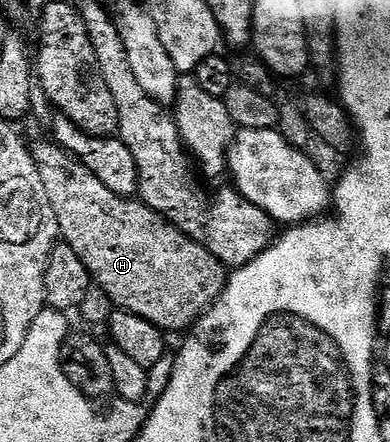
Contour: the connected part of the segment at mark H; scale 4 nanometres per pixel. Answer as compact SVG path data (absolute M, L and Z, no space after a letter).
M47 141L33 144L32 154L44 185L44 193L58 222L61 242L75 251L86 266L91 280L114 302L113 306L120 311L136 313L136 317L144 317L144 321L152 321L152 325L159 327L163 333L185 332L193 327L226 288L226 266L212 253L208 253L204 245L189 239L177 227L170 226L167 219L157 215L145 203L134 197L112 193L112 189L105 187L84 164L73 159L57 143Z

